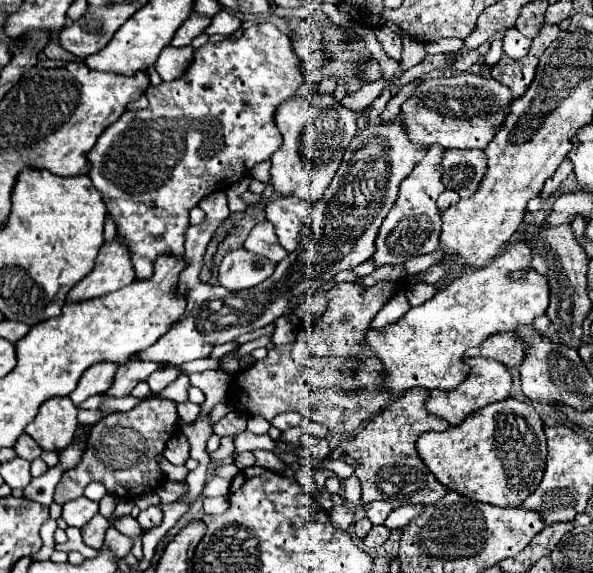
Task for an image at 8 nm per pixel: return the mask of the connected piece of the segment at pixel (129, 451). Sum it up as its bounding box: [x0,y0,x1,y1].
[54,397,178,505]

